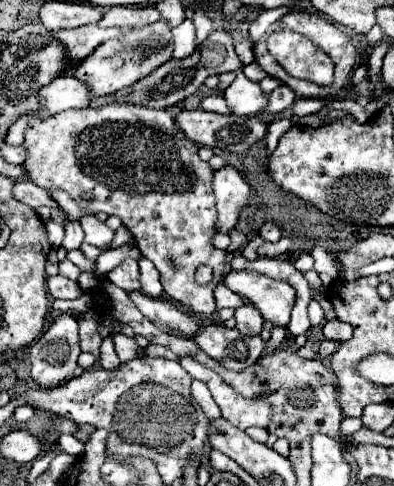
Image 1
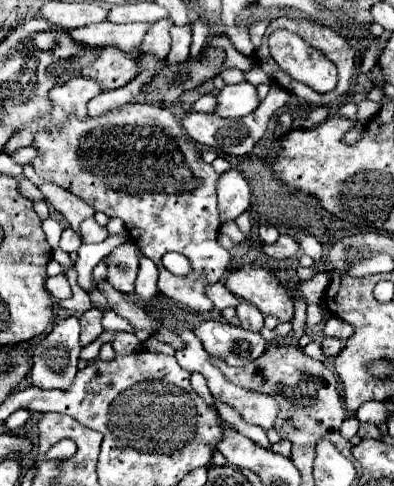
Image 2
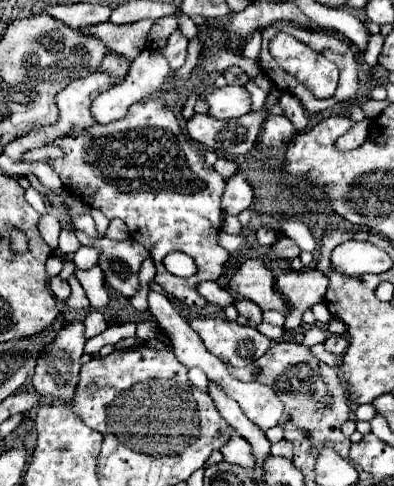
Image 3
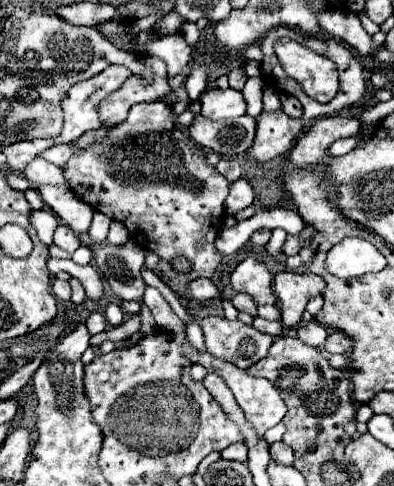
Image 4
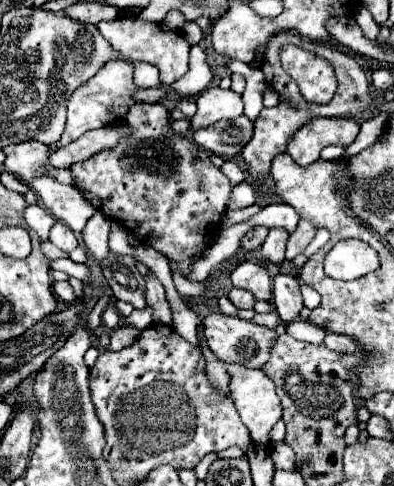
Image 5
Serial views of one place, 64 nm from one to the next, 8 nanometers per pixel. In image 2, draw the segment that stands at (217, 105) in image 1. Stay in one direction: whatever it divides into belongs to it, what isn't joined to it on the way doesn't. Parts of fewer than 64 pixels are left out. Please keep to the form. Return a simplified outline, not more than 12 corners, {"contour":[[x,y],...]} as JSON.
{"contour":[[204,95],[192,105],[196,112],[212,113],[216,96]]}

